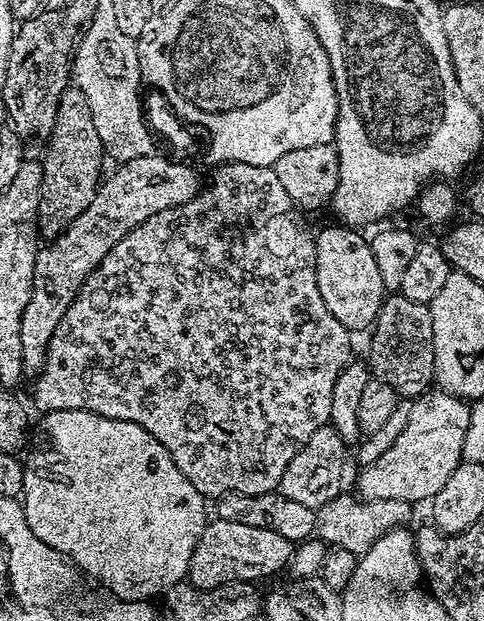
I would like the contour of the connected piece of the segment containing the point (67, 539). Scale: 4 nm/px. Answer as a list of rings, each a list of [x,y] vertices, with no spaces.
[[[76,409],[47,411],[44,419],[46,419],[46,447],[32,452],[27,459],[25,456],[24,466],[21,468],[20,502],[32,533],[36,533],[36,537],[40,537],[40,541],[44,541],[44,545],[48,545],[66,556],[82,572],[83,576],[89,577],[95,584],[101,585],[109,594],[118,599],[150,601],[153,600],[153,595],[161,596],[172,585],[183,582],[187,578],[190,558],[196,549],[198,538],[202,536],[202,530],[206,528],[208,522],[207,500],[195,489],[192,481],[188,481],[188,477],[184,477],[184,473],[180,473],[180,469],[176,469],[168,449],[164,449],[164,445],[160,445],[160,441],[156,441],[156,437],[152,437],[152,433],[148,433],[148,429],[144,429],[132,421],[100,417],[91,411],[77,411]]]

